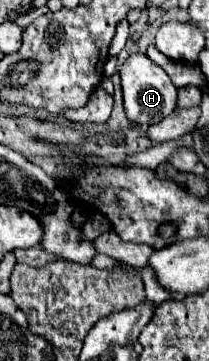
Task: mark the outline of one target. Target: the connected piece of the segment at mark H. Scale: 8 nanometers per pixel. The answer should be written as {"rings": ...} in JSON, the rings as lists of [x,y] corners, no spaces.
{"rings":[[[130,54],[128,60],[120,66],[122,92],[124,92],[124,110],[130,122],[140,126],[150,126],[166,118],[176,108],[176,86],[170,76],[154,64],[146,54]]]}

